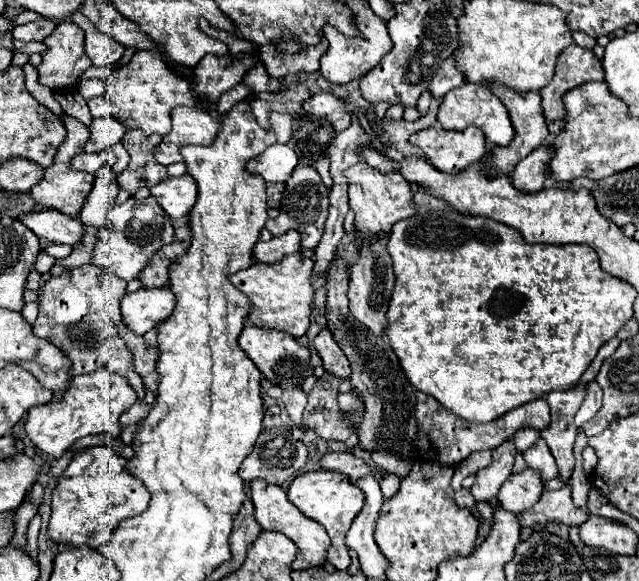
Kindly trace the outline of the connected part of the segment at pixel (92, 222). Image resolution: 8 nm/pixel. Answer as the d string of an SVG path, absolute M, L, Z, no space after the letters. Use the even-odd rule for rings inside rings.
M116 144L112 148L112 152L116 154L116 162L110 166L104 166L100 172L96 172L96 180L92 186L92 192L88 194L82 212L80 212L80 220L86 226L94 226L96 230L104 228L104 224L108 224L108 212L114 206L116 194L118 194L118 174L128 166L128 152L124 150L122 144Z

